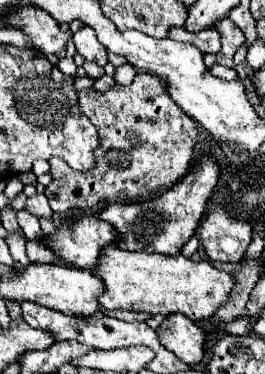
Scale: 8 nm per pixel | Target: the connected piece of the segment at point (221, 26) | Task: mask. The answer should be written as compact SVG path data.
M223 18L219 24L215 24L215 30L221 34L221 50L217 54L217 64L235 68L233 56L235 56L237 48L243 46L243 42L245 42L243 30L231 18Z

